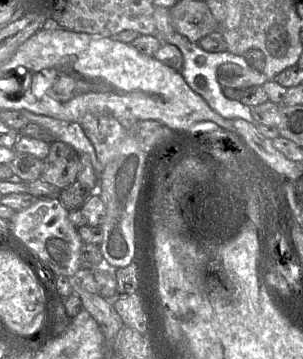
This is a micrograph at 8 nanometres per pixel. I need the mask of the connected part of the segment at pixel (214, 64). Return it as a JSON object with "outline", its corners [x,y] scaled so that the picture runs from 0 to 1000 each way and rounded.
{"outline":[[[578,89],[548,109],[548,120],[578,125],[591,134],[604,156],[604,187],[597,209],[604,212],[624,242],[653,265],[660,265],[690,292],[690,298],[743,331],[769,334],[795,329],[828,343],[845,343],[832,318],[828,298],[805,292],[792,281],[756,276],[736,262],[736,242],[719,228],[719,189],[743,175],[785,178],[795,187],[818,187],[802,153],[776,153],[756,142],[700,148],[670,139],[653,120],[630,117],[614,103]]]}

